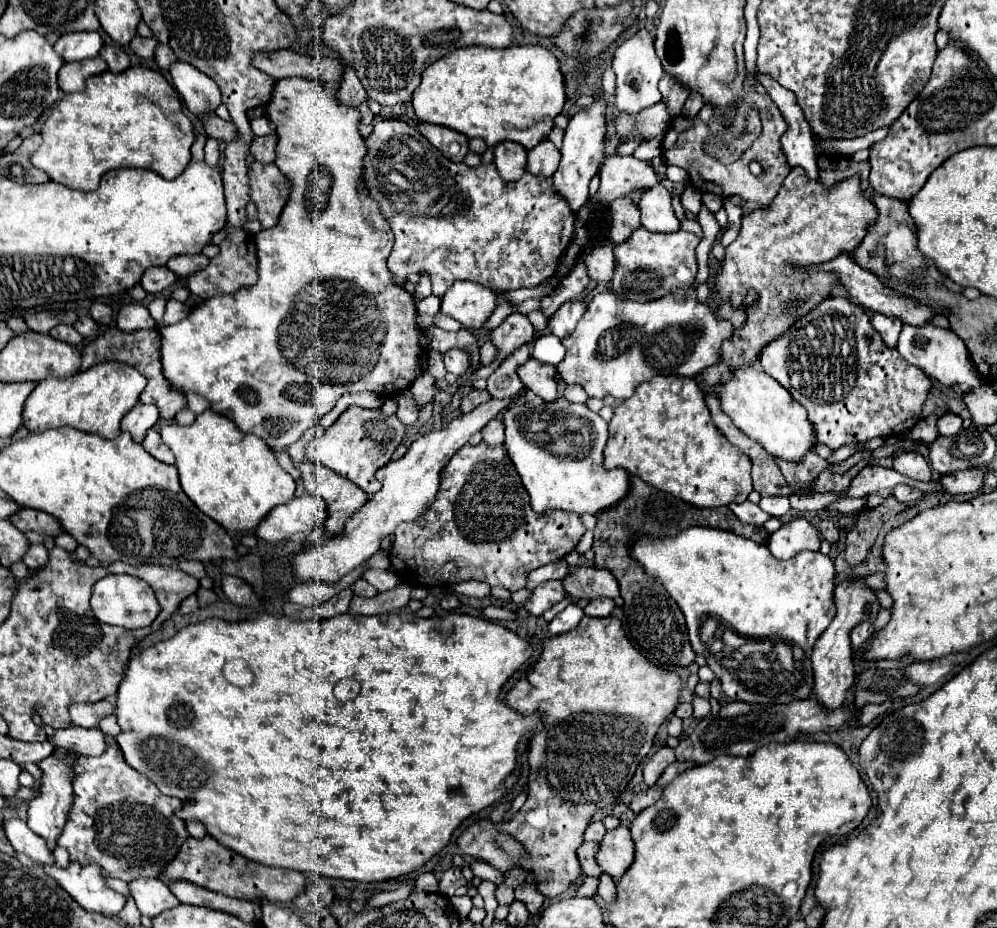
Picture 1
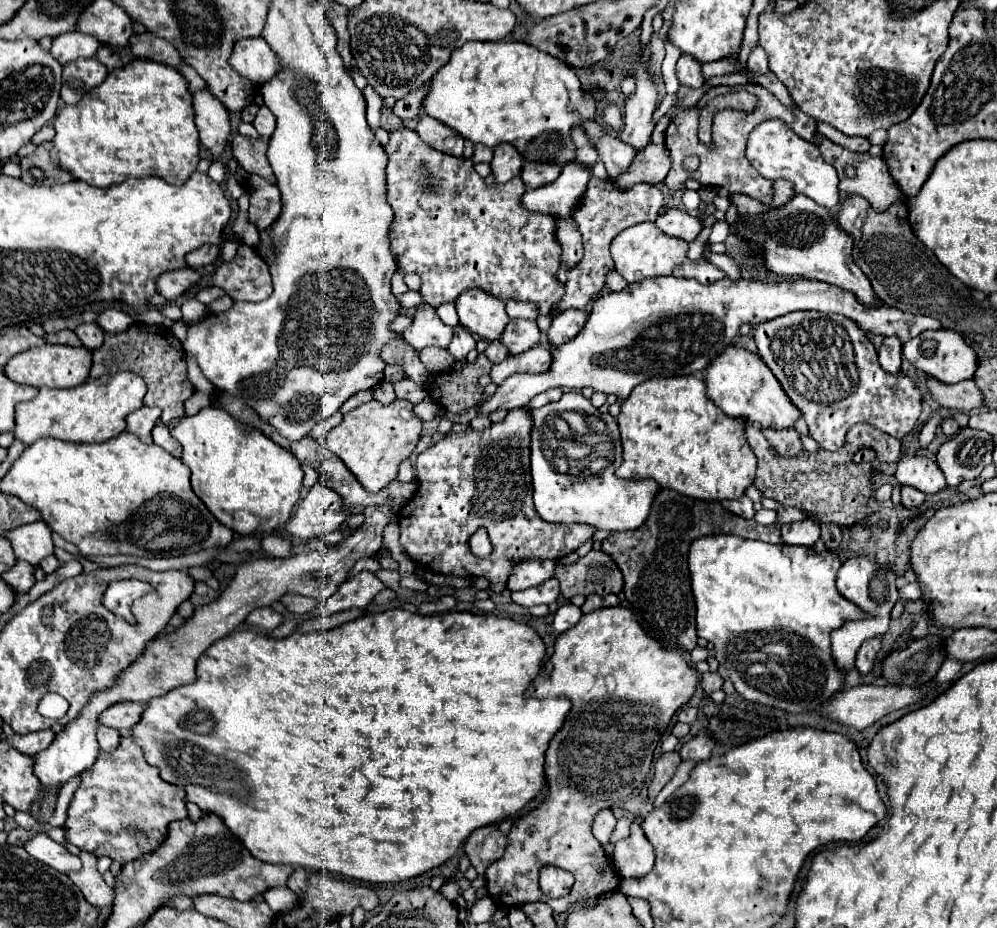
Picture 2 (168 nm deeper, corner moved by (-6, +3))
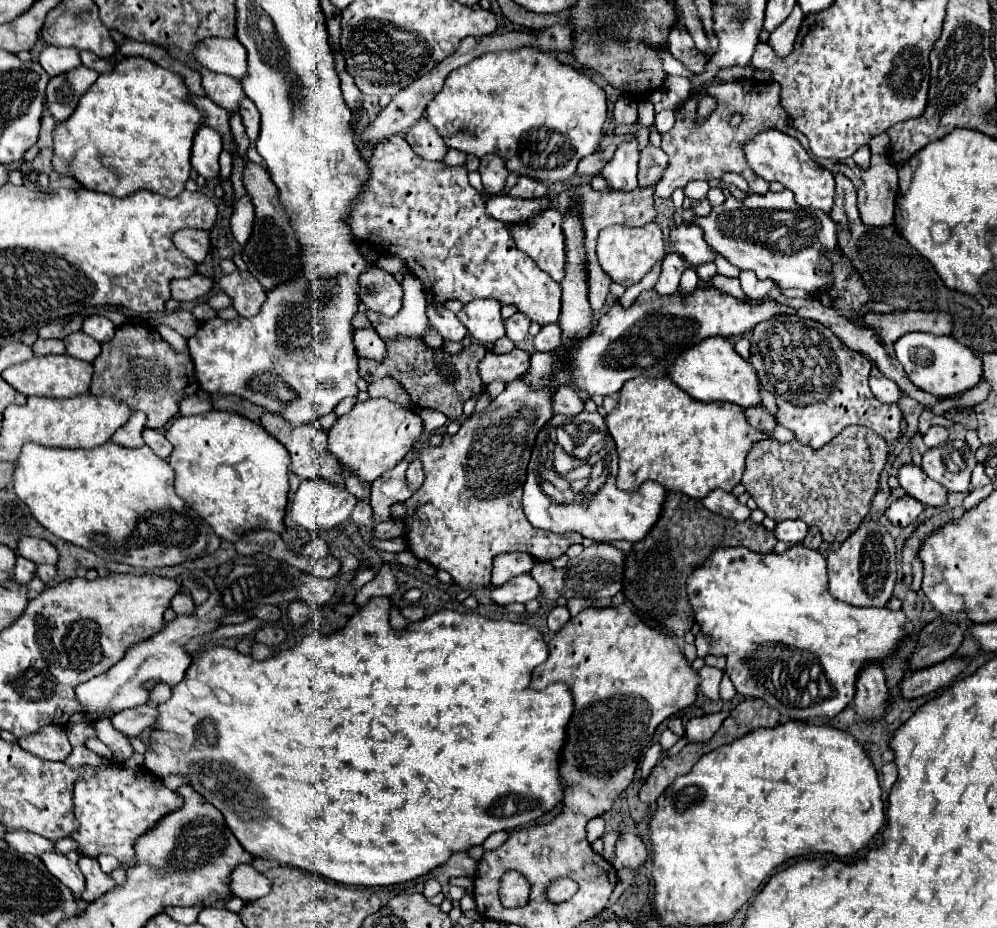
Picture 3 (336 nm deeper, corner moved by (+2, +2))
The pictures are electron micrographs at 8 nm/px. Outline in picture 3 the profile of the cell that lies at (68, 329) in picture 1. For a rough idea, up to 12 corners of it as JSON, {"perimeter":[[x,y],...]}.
{"perimeter":[[36,339],[34,355],[66,353],[62,339]]}

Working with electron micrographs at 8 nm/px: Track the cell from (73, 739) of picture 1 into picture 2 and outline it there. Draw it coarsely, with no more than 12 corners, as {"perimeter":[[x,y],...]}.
{"perimeter":[[98,728],[102,752],[116,750],[120,742],[118,730]]}

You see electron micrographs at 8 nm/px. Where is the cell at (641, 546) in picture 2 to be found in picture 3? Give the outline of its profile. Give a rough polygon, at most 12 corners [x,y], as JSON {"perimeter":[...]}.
{"perimeter":[[670,491],[624,553],[622,593],[648,627],[692,629],[688,575],[716,547],[770,553],[774,531]]}

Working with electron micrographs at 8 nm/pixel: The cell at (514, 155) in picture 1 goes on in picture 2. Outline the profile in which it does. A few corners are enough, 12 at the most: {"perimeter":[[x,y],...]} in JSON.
{"perimeter":[[498,144],[490,168],[498,184],[516,178],[524,160],[512,144]]}

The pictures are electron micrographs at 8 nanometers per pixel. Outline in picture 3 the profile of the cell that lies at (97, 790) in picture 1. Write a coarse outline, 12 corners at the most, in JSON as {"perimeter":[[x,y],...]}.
{"perimeter":[[146,767],[74,785],[78,853],[134,865],[134,841],[182,807]]}

